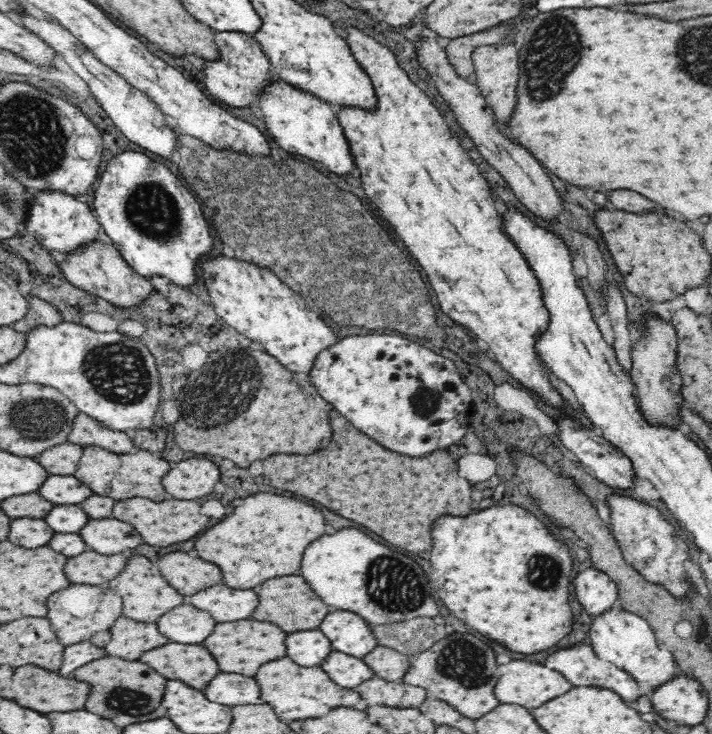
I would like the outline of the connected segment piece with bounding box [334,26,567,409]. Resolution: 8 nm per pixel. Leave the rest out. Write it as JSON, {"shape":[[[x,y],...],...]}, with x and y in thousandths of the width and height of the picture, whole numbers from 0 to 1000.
{"shape":[[[494,35],[479,48],[500,84],[520,105],[529,136],[524,149],[469,147],[500,223],[500,243],[508,248],[514,267],[525,275],[531,292],[537,292],[537,297],[548,305],[556,324],[596,365],[615,403],[618,420],[652,450],[660,450],[677,462],[702,499],[730,518],[735,526],[747,529],[768,552],[792,556],[796,546],[772,522],[770,511],[758,504],[763,493],[751,475],[753,460],[771,443],[771,425],[761,410],[758,386],[728,337],[708,317],[704,281],[695,262],[687,257],[671,225],[635,187],[624,158],[562,90],[553,69]]]}

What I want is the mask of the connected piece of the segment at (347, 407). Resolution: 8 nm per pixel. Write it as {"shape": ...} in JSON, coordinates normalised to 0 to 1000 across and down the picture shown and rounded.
{"shape":[[[548,455],[486,458],[444,484],[434,518],[448,538],[468,550],[503,587],[517,591],[545,613],[573,621],[598,621],[640,605],[657,586],[666,561],[660,527],[649,518],[635,490],[577,463]]]}

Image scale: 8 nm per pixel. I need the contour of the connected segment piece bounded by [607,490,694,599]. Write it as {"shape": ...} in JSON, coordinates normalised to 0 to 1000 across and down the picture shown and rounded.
{"shape":[[[868,672],[853,676],[861,729],[874,751],[875,759],[910,793],[933,797],[951,816],[971,811],[975,797],[961,775],[961,764],[969,762],[966,743],[958,737],[947,718],[938,713],[924,693],[885,676]]]}

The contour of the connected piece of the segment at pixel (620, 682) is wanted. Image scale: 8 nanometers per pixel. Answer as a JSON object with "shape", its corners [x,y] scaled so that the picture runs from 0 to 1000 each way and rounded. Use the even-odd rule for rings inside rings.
{"shape":[[[824,875],[772,891],[767,896],[767,907],[775,910],[775,913],[789,916],[795,926],[803,929],[806,935],[853,937],[865,943],[867,947],[871,947],[881,956],[899,951],[899,935],[896,935],[893,925],[889,925],[882,916],[868,910],[864,905],[840,896],[836,886]]]}

